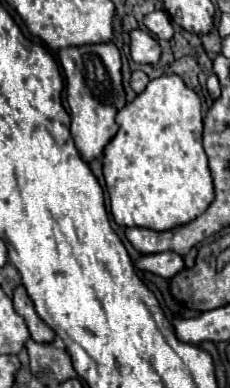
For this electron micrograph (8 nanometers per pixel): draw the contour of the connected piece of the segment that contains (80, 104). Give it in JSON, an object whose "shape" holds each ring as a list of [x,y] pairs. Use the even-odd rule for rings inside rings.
{"shape":[[[114,43],[68,47],[58,51],[60,65],[66,77],[68,105],[72,109],[72,137],[78,147],[80,157],[90,163],[100,159],[104,145],[116,135],[116,113],[126,105],[126,93],[122,87],[122,61],[120,51]]]}

